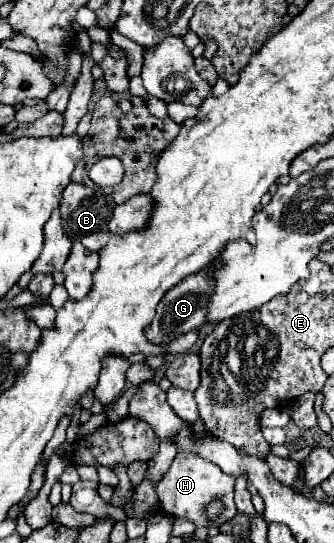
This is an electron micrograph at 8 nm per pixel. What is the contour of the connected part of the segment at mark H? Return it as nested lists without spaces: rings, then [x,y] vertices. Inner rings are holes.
[[[179,451],[173,465],[165,473],[165,477],[155,483],[155,491],[159,495],[159,509],[163,513],[169,513],[173,517],[191,519],[197,527],[201,527],[201,525],[219,527],[221,523],[225,523],[227,519],[237,515],[237,509],[235,509],[235,503],[233,503],[235,477],[225,475],[217,465],[213,465],[211,461],[205,461],[205,459],[201,459],[201,457],[193,455],[193,453]],[[215,499],[223,501],[223,511],[221,511],[221,515],[217,519],[209,519],[205,509]]]

